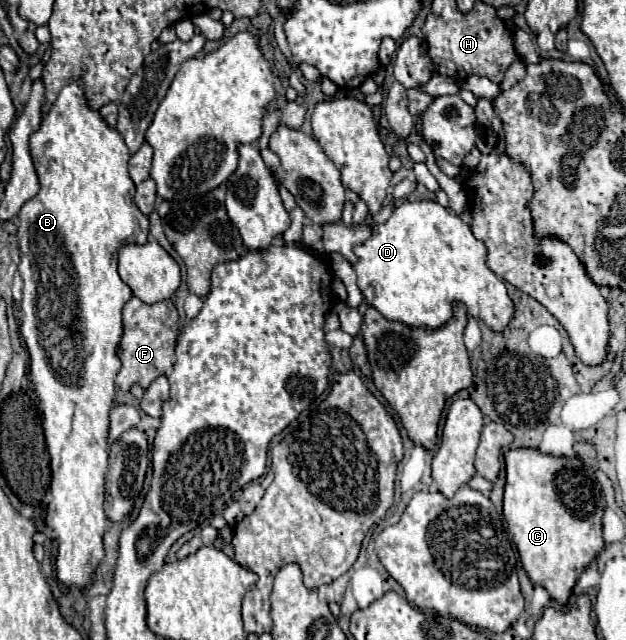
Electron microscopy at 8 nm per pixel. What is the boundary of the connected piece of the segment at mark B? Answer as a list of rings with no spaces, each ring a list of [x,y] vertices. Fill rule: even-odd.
[[[81,82],[63,86],[57,102],[43,116],[41,128],[31,136],[31,156],[41,190],[19,212],[19,248],[23,278],[21,336],[31,356],[31,382],[39,396],[43,434],[51,458],[51,486],[45,522],[53,528],[59,544],[55,574],[65,586],[87,588],[91,576],[105,556],[103,534],[107,518],[103,512],[105,472],[109,456],[109,410],[115,396],[115,376],[121,368],[119,350],[123,336],[121,310],[133,296],[117,274],[117,252],[123,244],[145,244],[149,218],[133,202],[135,184],[127,172],[129,150],[115,128],[109,128],[99,112],[89,110]]]

